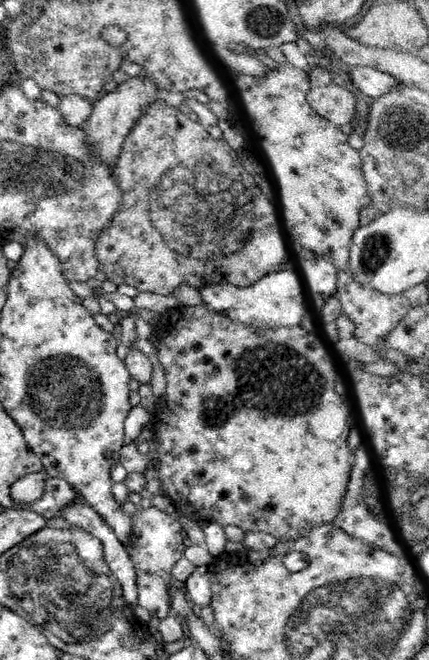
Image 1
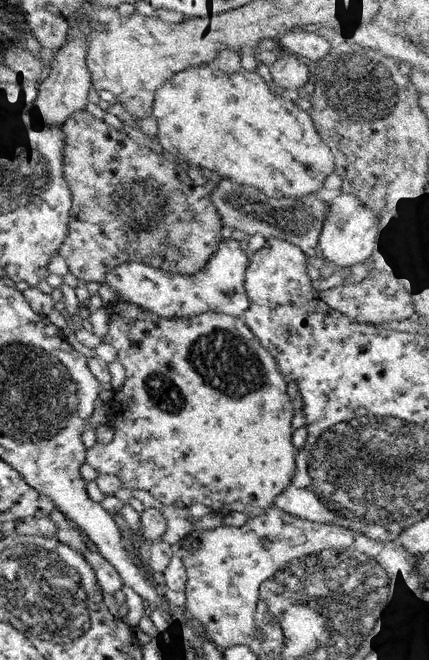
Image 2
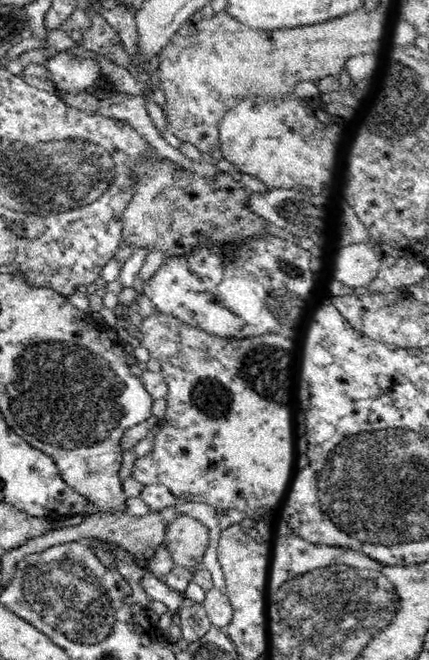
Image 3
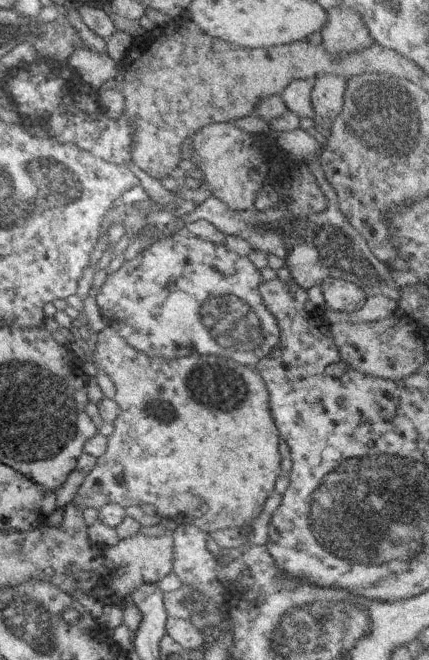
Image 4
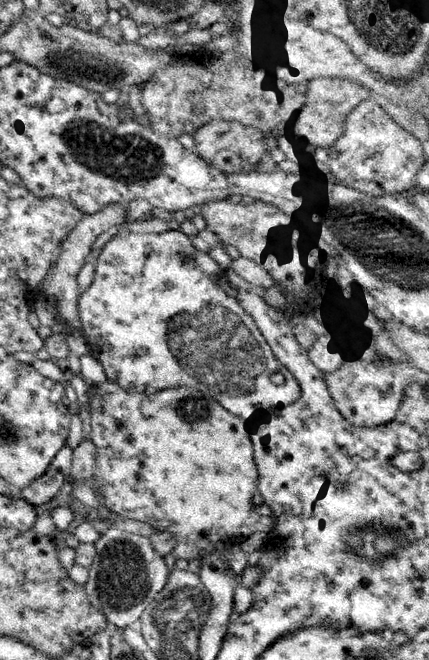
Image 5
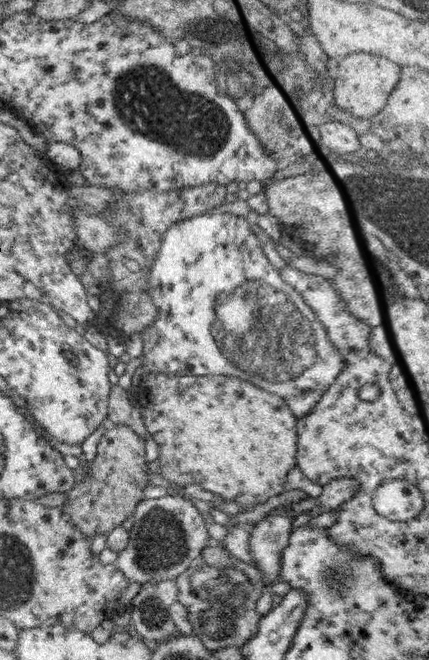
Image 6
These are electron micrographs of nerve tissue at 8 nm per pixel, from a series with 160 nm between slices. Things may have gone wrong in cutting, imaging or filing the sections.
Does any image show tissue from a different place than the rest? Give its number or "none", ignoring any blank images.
none

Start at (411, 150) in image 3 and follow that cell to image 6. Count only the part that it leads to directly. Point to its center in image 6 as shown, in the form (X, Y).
(418, 119)

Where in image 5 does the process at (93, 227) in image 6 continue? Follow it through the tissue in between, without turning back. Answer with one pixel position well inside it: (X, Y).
(60, 284)

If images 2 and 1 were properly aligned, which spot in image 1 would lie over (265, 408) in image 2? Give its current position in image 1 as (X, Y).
(311, 425)

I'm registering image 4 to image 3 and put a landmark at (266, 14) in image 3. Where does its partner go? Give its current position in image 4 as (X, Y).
(220, 27)

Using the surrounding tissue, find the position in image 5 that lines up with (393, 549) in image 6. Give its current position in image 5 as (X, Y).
(350, 571)

